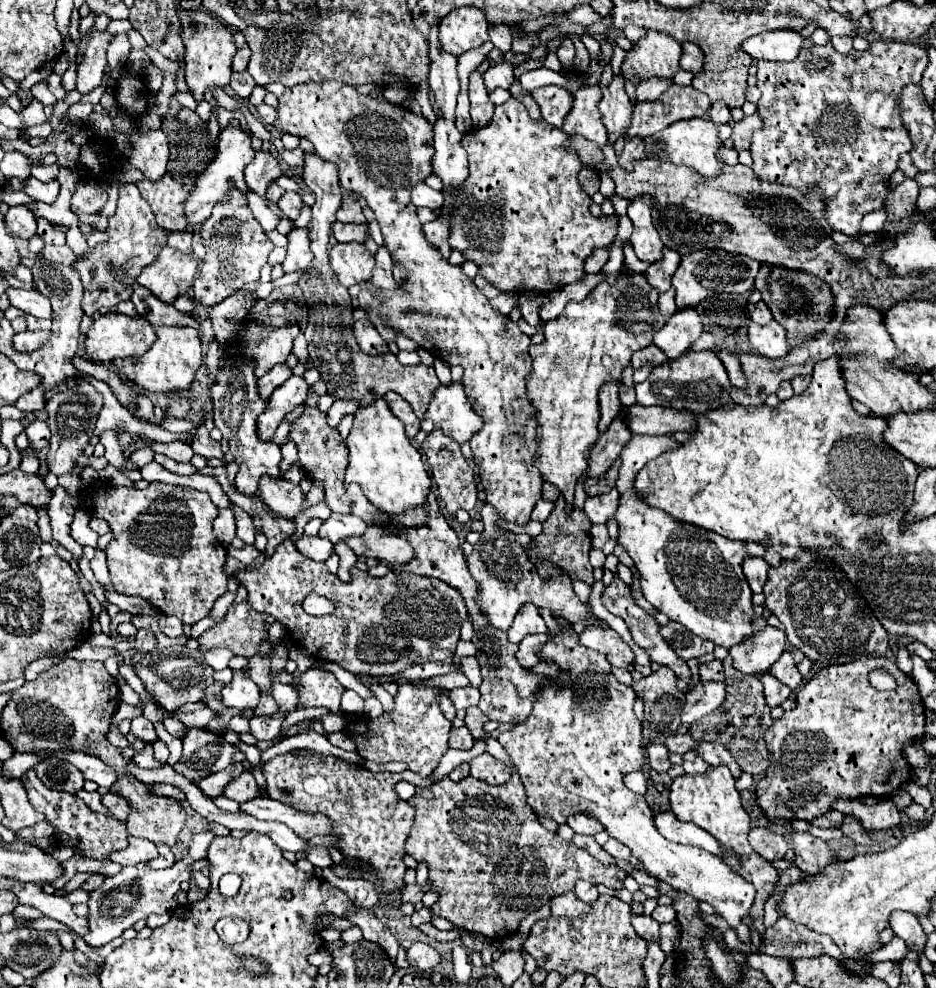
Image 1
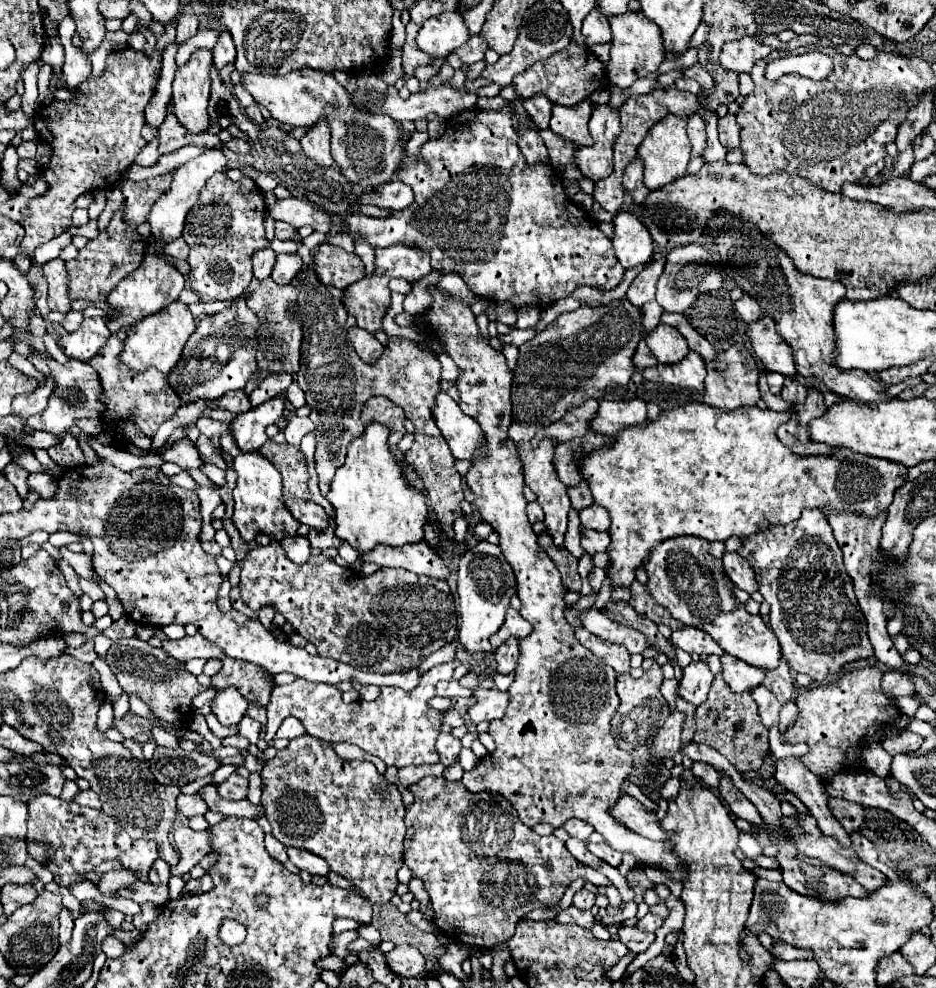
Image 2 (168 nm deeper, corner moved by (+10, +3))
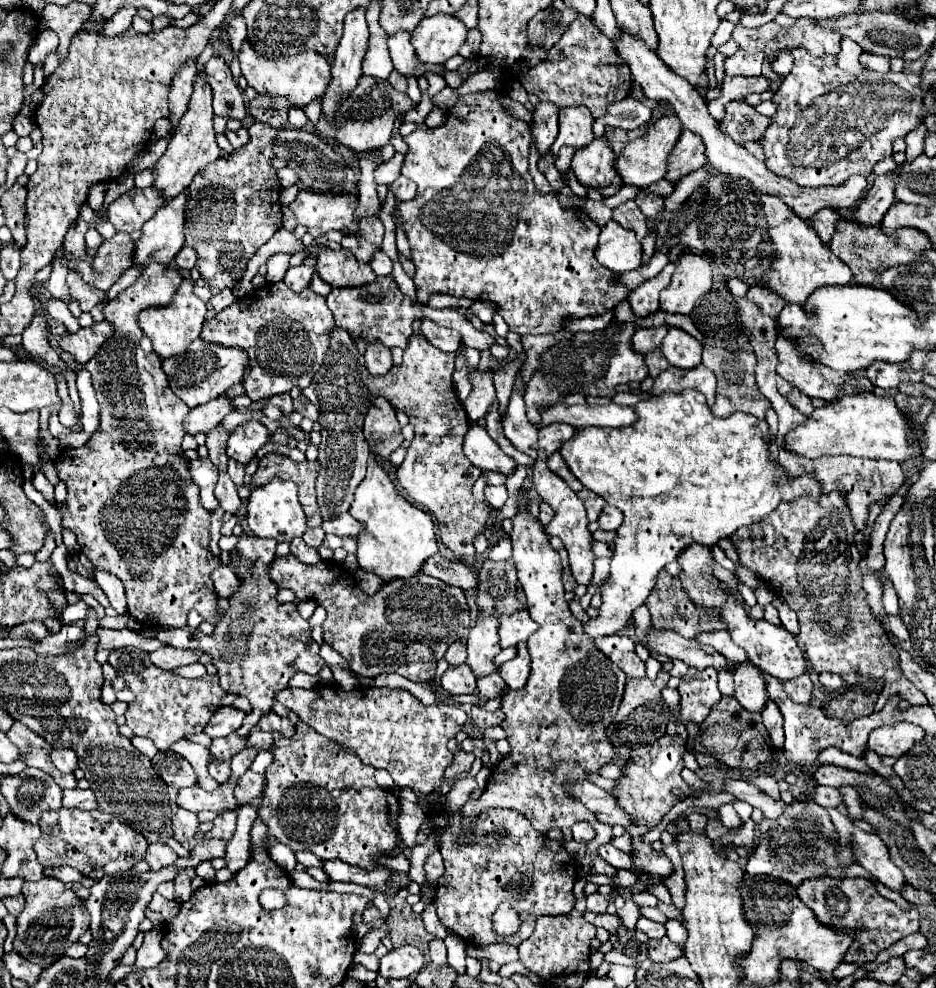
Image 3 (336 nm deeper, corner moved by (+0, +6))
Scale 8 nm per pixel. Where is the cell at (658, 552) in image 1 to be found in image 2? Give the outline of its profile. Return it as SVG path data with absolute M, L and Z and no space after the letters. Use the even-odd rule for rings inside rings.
M688 535L658 543L650 551L650 559L642 563L648 575L648 593L682 625L706 631L726 653L766 671L776 669L782 657L776 635L766 627L760 615L738 609L740 603L732 593L734 583L724 575L722 561L710 555L708 547L710 543L706 539L692 539Z

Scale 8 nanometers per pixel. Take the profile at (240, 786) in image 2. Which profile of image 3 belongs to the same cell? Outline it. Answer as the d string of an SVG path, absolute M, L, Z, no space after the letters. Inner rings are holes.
M248 770L244 776L238 778L236 788L234 788L234 796L238 800L238 806L250 804L256 796L262 794L262 790L264 790L264 776Z

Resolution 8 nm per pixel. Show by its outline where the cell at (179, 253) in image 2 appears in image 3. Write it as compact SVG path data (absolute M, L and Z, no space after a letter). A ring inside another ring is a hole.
M184 248L178 256L176 256L176 266L180 270L191 270L195 267L196 264L196 254L192 248Z

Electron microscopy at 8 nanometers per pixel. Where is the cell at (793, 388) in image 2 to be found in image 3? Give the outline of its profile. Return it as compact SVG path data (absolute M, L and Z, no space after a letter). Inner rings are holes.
M794 388L794 390L786 396L786 400L788 400L798 412L802 412L804 416L810 416L810 414L814 412L814 408L812 408L812 404L810 404L810 398L808 398L806 394L802 394L798 388Z

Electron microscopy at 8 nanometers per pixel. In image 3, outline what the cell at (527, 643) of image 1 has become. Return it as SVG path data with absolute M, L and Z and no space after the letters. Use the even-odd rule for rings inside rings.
M518 644L518 656L500 668L500 676L508 684L508 688L518 690L526 686L526 680L530 676L530 654L526 650L526 644Z

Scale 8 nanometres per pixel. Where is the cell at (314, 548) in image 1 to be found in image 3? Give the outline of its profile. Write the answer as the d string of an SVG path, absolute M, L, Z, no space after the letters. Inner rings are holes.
M302 538L290 542L290 552L292 552L300 562L304 562L304 564L318 564L318 562L320 562L318 550L316 550L316 548L308 548Z

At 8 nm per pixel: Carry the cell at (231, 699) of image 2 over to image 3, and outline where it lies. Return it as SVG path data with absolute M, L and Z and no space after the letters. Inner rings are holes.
M222 706L218 712L214 712L214 716L210 718L210 722L206 724L204 732L210 738L218 738L218 736L228 736L232 732L236 732L244 720L244 712L232 708L232 706Z

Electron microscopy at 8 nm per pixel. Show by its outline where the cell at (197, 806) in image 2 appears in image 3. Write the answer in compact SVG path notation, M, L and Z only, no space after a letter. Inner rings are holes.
M178 810L172 818L172 836L178 842L188 842L194 840L198 834L198 818L194 812L186 812L186 810Z

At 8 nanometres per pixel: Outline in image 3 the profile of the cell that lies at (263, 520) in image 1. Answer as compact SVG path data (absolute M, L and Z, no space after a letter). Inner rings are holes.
M274 478L262 488L254 488L248 500L248 526L258 538L272 538L276 542L290 542L306 532L306 516L298 502L298 486L294 482L282 482Z

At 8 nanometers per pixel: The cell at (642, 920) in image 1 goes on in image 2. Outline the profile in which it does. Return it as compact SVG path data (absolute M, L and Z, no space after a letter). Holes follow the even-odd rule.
M634 925L634 927L620 927L620 929L618 929L618 937L620 937L620 941L622 941L630 951L634 951L634 953L646 951L646 949L654 943L654 939L656 939L654 933L644 933L644 931L640 931L636 925Z

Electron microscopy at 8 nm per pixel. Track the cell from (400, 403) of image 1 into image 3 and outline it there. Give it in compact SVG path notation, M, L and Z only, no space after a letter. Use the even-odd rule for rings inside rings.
M376 398L370 404L362 430L370 450L382 460L386 460L404 440L396 420L396 410L386 398Z

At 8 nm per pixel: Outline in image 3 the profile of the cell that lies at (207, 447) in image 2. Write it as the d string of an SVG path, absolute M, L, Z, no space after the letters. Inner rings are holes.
M230 460L230 464L228 464L228 476L232 478L232 482L236 484L236 486L242 486L242 482L244 482L244 466L242 464L238 464L238 462L234 462L234 460Z

